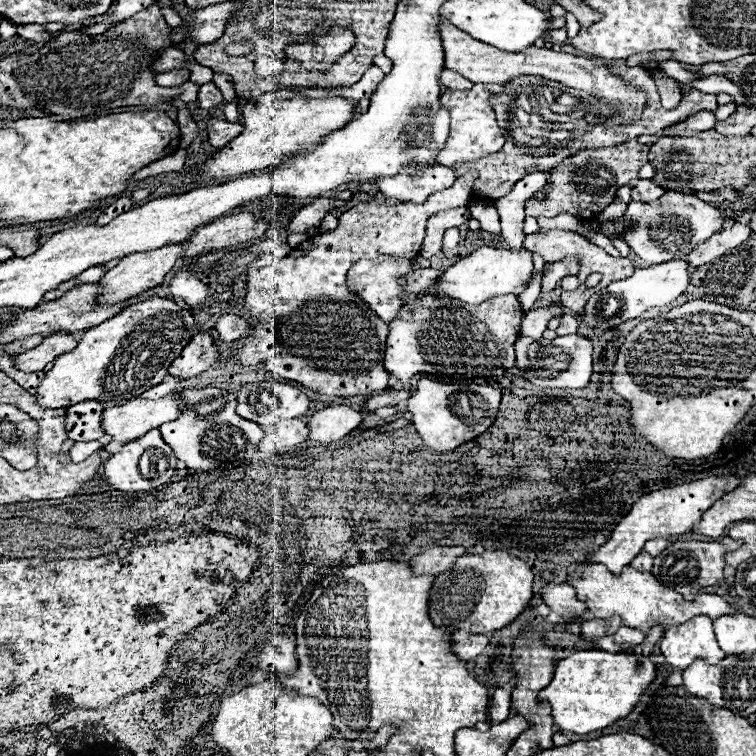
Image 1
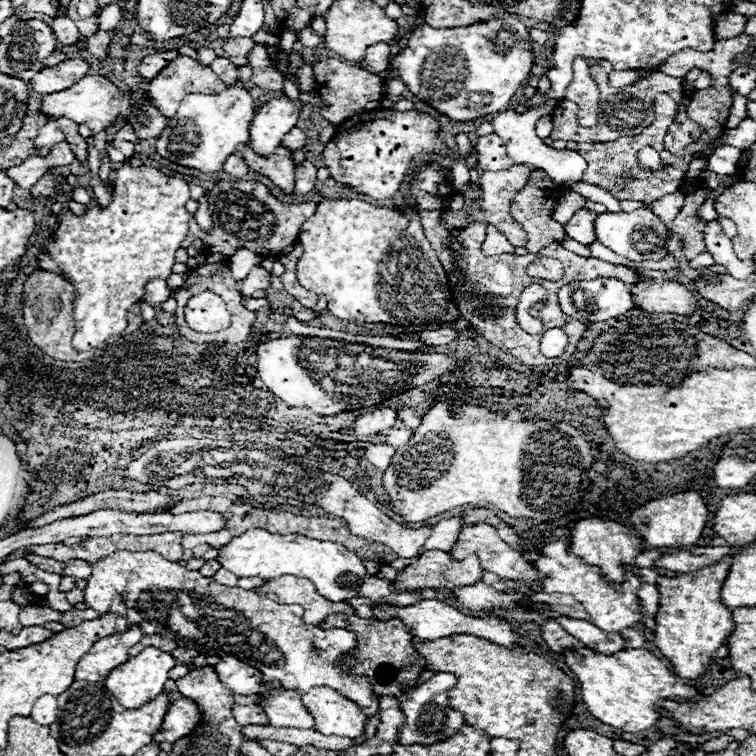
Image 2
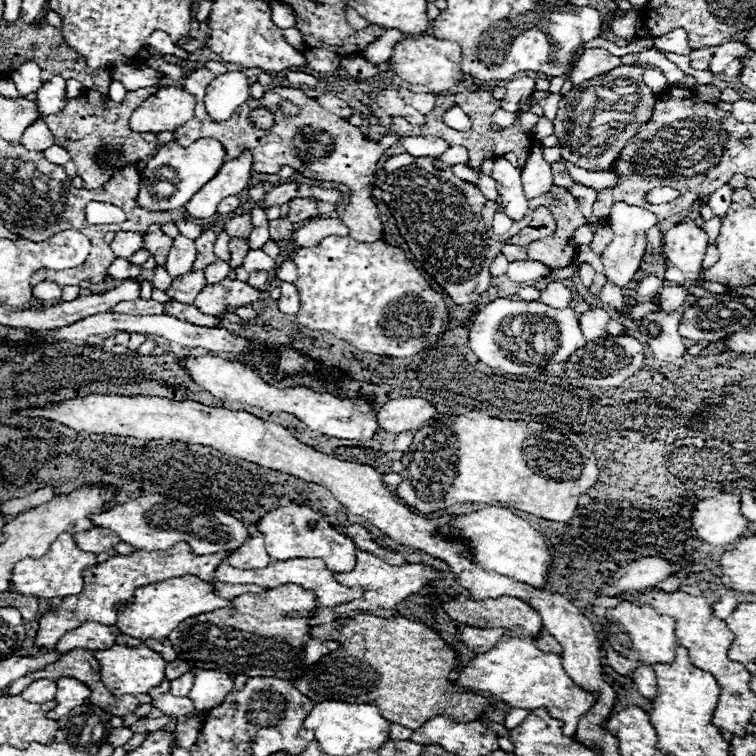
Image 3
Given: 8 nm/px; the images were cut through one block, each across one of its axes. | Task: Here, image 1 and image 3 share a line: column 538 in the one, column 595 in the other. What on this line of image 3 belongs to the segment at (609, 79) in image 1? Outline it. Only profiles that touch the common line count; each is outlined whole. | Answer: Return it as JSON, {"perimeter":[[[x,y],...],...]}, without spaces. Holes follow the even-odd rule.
{"perimeter":[[[590,48],[584,52],[584,56],[574,66],[574,70],[570,74],[570,82],[574,86],[582,84],[584,80],[602,76],[602,74],[614,70],[616,66],[620,66],[620,56],[614,56],[604,48]]]}

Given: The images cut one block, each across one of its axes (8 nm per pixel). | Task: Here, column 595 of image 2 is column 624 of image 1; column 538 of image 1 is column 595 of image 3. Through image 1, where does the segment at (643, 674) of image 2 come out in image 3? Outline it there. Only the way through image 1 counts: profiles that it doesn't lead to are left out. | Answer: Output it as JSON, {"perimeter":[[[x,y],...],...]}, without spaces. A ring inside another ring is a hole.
{"perimeter":[[[504,636],[490,652],[478,654],[468,662],[466,668],[460,670],[456,680],[460,686],[470,690],[492,692],[500,698],[500,702],[510,704],[512,708],[546,708],[554,718],[564,722],[564,734],[574,736],[578,730],[580,716],[594,704],[596,694],[578,688],[572,678],[566,674],[562,666],[562,654],[542,652],[532,638],[516,638]]]}

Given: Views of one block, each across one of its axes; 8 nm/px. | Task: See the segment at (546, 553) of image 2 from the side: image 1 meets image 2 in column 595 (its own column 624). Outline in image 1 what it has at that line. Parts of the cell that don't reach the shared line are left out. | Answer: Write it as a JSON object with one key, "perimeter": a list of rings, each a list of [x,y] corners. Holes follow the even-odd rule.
{"perimeter":[[[574,562],[568,574],[568,584],[576,590],[576,598],[586,602],[594,618],[610,618],[618,614],[624,626],[632,626],[642,632],[648,632],[656,624],[678,626],[698,614],[718,618],[720,614],[732,614],[734,610],[722,596],[716,596],[716,594],[696,594],[696,598],[688,602],[678,592],[662,586],[650,572],[640,572],[640,570],[634,570],[632,566],[626,566],[622,574],[616,576],[604,564]]]}

